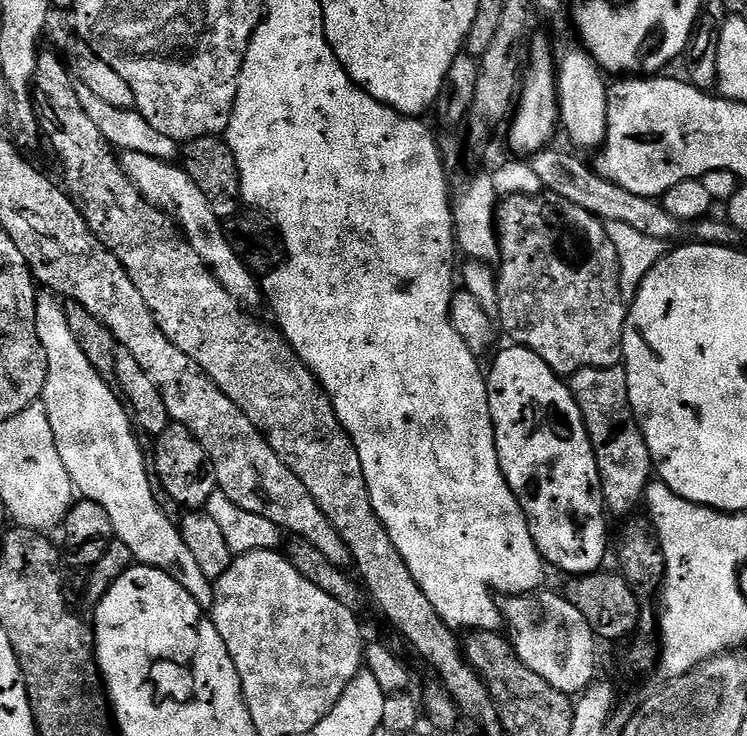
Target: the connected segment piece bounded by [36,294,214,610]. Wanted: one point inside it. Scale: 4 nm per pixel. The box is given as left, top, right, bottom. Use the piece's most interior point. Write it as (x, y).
(93, 429)

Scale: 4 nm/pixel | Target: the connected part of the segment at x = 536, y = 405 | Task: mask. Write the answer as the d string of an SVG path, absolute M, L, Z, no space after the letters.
M507 347L493 358L492 369L486 372L490 414L502 474L526 514L534 546L538 546L545 565L552 567L553 564L558 571L569 572L567 575L572 578L601 571L605 567L604 555L608 552L608 524L604 521L606 509L600 489L598 462L594 458L578 402L571 387L550 370L534 350Z

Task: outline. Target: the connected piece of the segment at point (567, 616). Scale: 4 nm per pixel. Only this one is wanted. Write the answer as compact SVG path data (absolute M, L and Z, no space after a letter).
M523 595L508 596L506 602L500 604L500 615L506 632L508 628L512 649L518 659L534 670L534 674L542 674L554 690L572 694L592 673L592 655L598 646L598 638L590 630L586 618L582 618L566 598L560 598L545 608L540 604L532 608L528 600L531 599Z

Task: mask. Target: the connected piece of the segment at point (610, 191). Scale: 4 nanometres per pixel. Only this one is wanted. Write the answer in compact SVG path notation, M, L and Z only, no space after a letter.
M547 148L531 157L530 165L533 172L537 174L541 185L551 195L566 198L568 202L581 206L602 221L625 222L626 225L633 226L634 230L646 234L647 237L670 242L670 239L679 234L682 228L681 221L667 214L664 206L657 199L622 190L620 186L601 176L589 163L584 164L574 156L575 153L568 152L556 152L554 148Z

